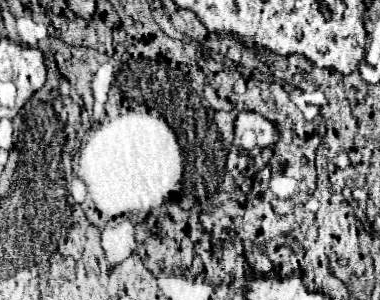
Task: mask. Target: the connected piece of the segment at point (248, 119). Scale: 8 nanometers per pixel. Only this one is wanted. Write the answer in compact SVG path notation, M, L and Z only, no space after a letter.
M240 112L234 124L234 146L248 154L256 156L262 148L278 140L276 128L272 122L262 118L256 112Z

